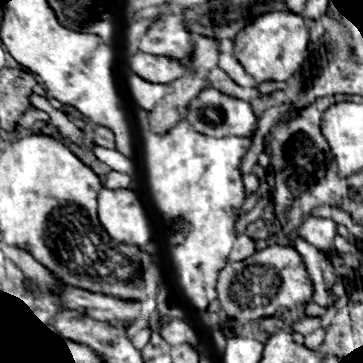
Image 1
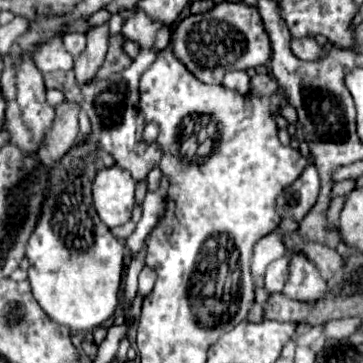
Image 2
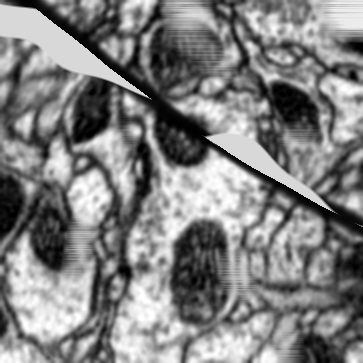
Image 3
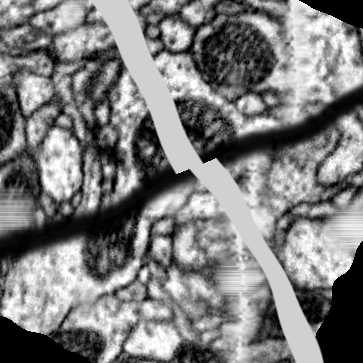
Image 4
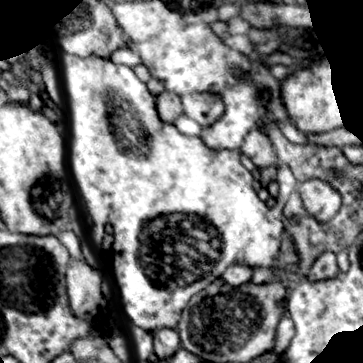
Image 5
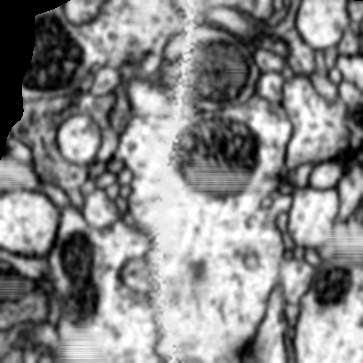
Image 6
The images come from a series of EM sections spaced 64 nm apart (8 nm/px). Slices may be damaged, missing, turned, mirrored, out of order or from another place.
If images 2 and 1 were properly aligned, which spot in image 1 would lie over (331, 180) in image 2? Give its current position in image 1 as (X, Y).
(264, 107)

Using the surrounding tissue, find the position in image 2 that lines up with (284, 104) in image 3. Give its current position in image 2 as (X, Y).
(308, 106)

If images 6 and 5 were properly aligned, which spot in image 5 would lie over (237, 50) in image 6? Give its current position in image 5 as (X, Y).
(210, 350)

